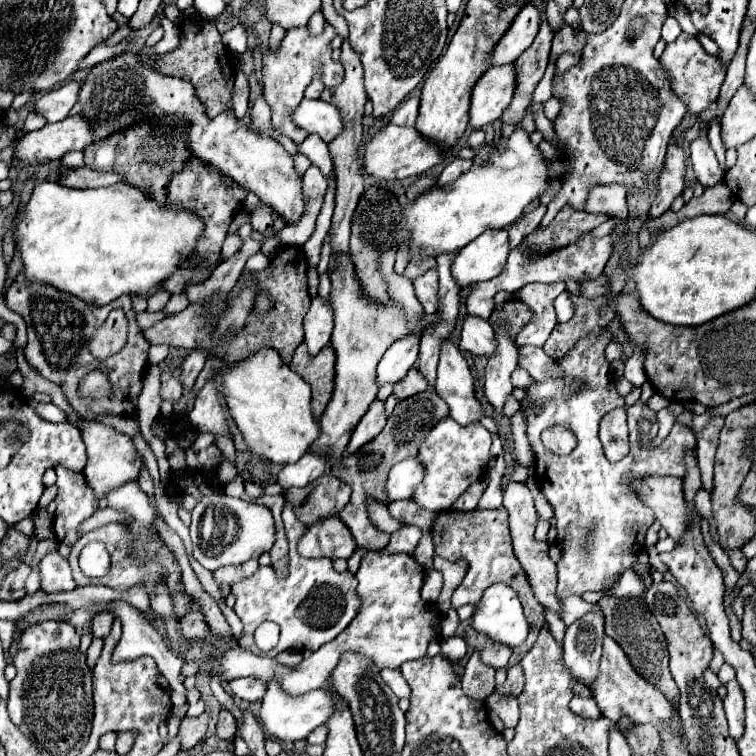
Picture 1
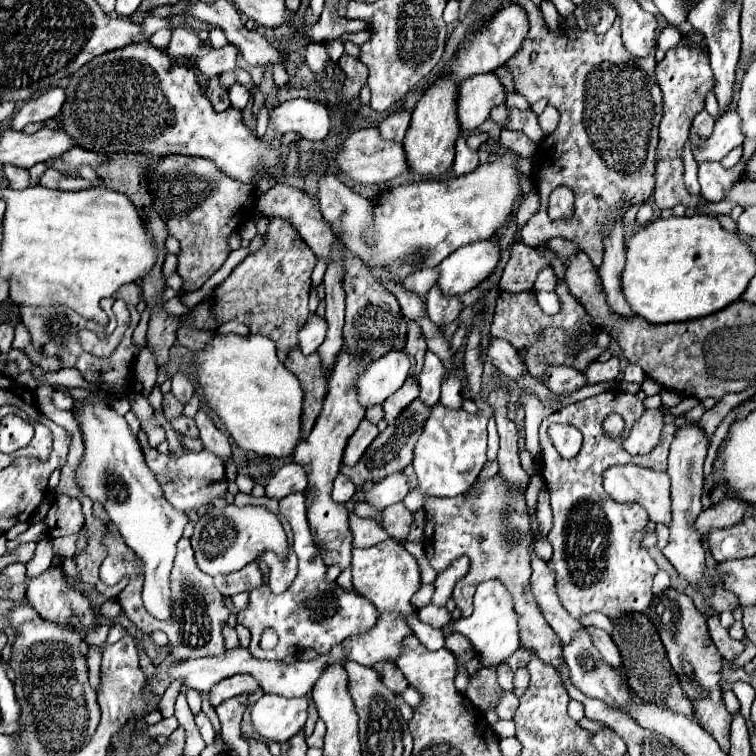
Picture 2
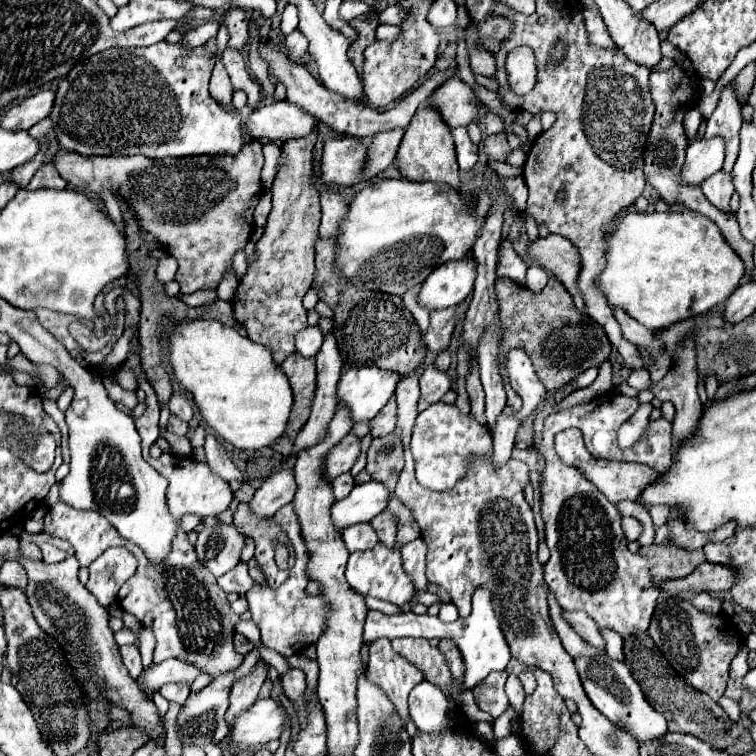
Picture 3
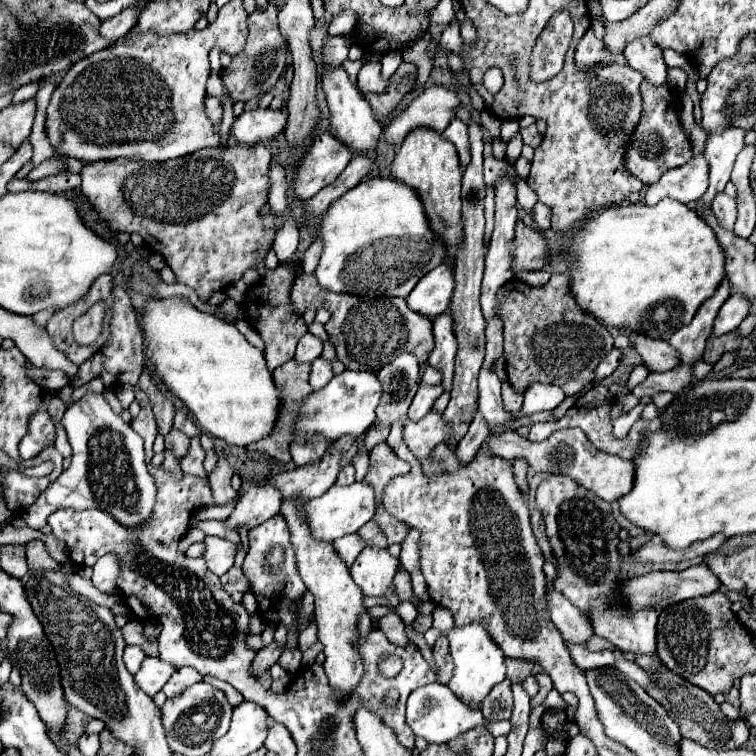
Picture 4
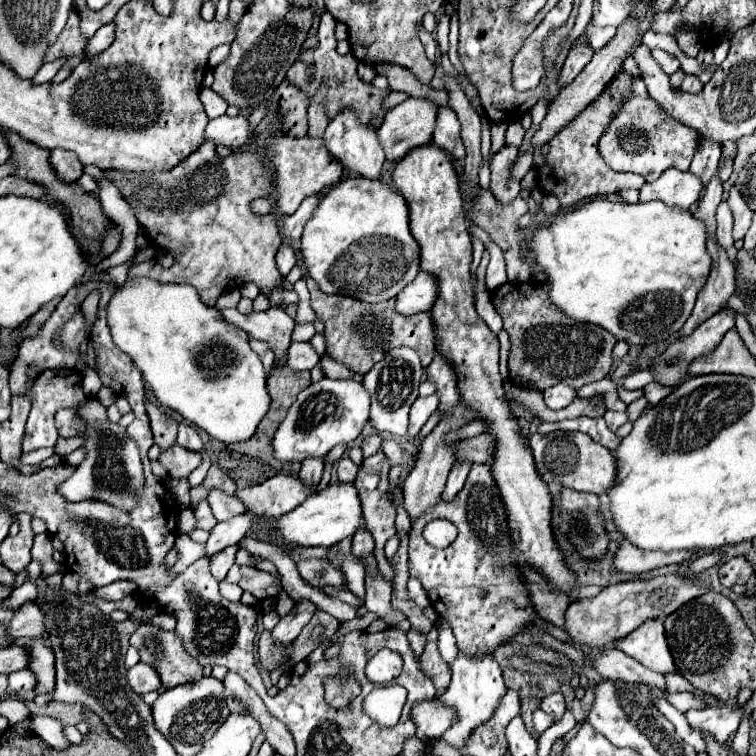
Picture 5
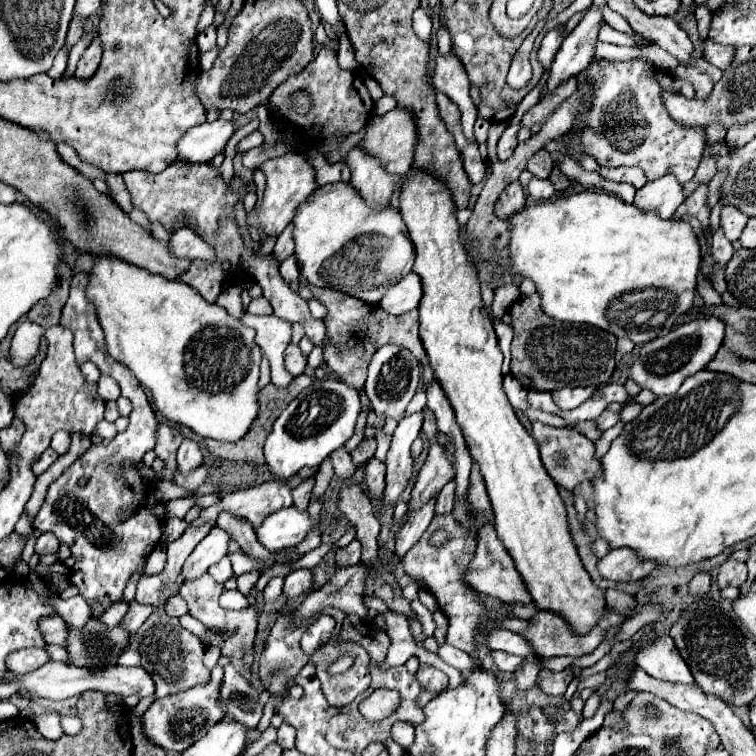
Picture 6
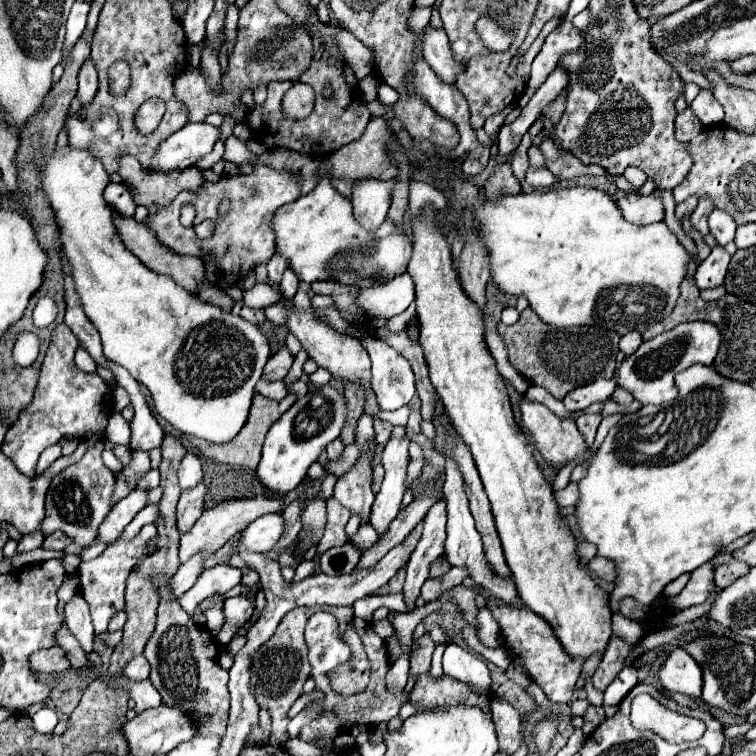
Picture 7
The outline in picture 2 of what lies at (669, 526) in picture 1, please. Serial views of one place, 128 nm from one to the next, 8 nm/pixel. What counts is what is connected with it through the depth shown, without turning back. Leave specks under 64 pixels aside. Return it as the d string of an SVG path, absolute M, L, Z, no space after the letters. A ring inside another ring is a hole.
M614 466L604 472L604 490L616 502L636 502L646 508L652 522L670 524L670 476L666 472L648 470L642 466Z

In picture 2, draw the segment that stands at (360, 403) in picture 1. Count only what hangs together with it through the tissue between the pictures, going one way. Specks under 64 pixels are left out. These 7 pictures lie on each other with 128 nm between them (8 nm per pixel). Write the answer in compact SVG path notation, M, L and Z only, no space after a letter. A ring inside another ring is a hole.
M346 350L340 352L332 376L328 382L328 394L324 400L324 408L306 440L302 440L294 450L294 462L300 464L308 472L308 488L306 488L306 516L310 522L310 532L314 536L314 544L326 566L340 566L346 570L352 558L352 536L348 528L348 510L344 504L338 504L330 498L332 482L340 472L340 460L348 438L354 434L358 424L364 418L364 408L358 404L358 394L354 388L356 378L366 368L366 360L358 356L350 356Z

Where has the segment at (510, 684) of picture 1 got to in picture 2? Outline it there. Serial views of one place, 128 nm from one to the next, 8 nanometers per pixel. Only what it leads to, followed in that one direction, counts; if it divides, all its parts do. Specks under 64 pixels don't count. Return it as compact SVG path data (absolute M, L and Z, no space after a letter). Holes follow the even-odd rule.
M526 668L516 670L516 676L514 676L514 694L516 694L516 696L522 696L524 690L528 688L528 684L530 684L530 674L528 674L528 670L526 670Z

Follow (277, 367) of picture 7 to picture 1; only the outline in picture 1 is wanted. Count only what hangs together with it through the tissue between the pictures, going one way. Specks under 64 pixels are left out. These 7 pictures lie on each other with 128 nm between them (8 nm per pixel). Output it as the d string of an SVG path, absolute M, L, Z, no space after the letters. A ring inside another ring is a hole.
M316 296L306 314L306 326L304 326L304 332L306 332L304 342L308 346L310 356L316 356L330 342L332 328L334 328L332 306L326 304L320 296Z

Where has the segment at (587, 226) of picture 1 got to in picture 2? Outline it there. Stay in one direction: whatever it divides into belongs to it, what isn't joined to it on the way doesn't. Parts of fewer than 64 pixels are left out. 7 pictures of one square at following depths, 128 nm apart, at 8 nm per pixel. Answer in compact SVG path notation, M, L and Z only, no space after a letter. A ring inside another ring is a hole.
M556 188L550 194L550 206L548 206L548 214L552 220L558 218L568 218L574 210L574 196L570 192L562 192L562 188ZM514 242L510 250L510 260L500 278L500 290L506 290L506 292L530 290L536 280L536 274L544 266L548 266L548 262L540 250L530 248L522 242Z

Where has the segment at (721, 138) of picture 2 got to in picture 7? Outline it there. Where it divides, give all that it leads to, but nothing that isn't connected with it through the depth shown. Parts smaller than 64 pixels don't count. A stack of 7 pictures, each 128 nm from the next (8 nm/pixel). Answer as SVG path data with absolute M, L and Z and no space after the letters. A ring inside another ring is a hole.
M636 192L626 194L624 198L616 200L624 220L638 224L638 226L648 226L652 222L660 222L664 220L664 206L662 200L654 194L646 194L640 196Z

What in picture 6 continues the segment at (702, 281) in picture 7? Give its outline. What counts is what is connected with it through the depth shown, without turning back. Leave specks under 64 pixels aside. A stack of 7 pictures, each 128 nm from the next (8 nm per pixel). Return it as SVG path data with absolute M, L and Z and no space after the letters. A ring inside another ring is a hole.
M718 228L716 234L712 236L712 258L714 258L714 262L720 266L726 266L726 262L732 258L732 254L734 254L732 244L724 238L722 230Z

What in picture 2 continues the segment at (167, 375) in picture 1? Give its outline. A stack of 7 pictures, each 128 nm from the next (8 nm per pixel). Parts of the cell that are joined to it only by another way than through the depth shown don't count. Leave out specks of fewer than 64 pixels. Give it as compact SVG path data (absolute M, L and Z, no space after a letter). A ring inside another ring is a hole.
M168 392L168 394L164 396L164 416L166 416L168 420L180 418L180 416L182 416L182 410L184 410L184 406L180 406L180 402L172 396L172 392Z

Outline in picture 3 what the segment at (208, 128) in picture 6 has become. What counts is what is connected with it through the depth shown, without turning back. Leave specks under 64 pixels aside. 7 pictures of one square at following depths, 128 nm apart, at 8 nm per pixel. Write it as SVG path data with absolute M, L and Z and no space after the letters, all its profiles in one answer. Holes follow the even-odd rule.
M288 100L272 102L256 108L244 122L244 134L252 140L286 142L288 138L302 138L316 128L316 118Z

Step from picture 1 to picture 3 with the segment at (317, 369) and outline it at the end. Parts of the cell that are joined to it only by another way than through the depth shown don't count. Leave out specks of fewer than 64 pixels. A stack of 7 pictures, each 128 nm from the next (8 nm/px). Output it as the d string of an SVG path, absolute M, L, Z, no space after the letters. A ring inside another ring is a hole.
M298 352L288 356L284 360L284 364L280 364L280 368L284 370L284 374L288 376L288 380L292 384L294 404L292 404L292 412L288 418L288 428L286 428L284 436L280 440L276 440L276 444L272 444L272 450L282 456L290 456L292 442L294 442L298 430L304 426L304 422L310 416L310 406L312 406L314 388L316 388L316 368L314 368L312 358L304 358Z

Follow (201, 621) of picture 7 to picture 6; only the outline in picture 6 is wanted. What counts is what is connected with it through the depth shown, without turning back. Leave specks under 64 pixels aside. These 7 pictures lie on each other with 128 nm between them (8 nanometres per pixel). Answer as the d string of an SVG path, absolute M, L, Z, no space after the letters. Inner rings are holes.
M224 556L218 564L214 564L212 568L208 568L208 574L218 582L218 584L224 584L228 578L234 576L232 572L232 566L230 566L230 560ZM172 596L166 604L166 612L170 616L184 616L184 614L188 614L188 606L184 604L184 600L180 600L180 596Z

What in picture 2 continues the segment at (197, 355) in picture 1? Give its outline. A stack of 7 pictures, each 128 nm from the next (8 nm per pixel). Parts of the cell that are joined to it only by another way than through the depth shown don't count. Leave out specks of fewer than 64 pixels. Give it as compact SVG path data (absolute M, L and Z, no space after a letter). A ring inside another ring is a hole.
M174 374L172 376L172 394L182 402L188 404L192 394L194 394L194 386L188 374Z

